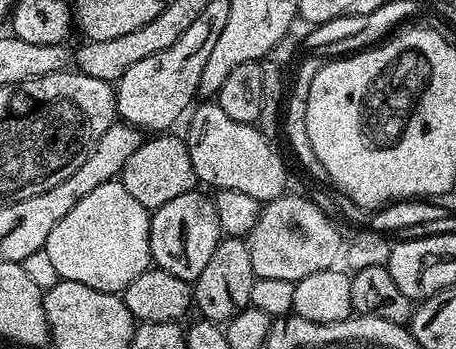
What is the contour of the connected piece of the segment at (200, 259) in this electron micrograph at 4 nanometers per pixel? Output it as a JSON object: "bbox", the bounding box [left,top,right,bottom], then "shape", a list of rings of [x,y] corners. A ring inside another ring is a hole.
{"bbox":[148,190,221,282],"shape":[[[200,190],[187,192],[166,202],[166,206],[151,213],[148,221],[148,250],[151,263],[174,274],[174,278],[182,278],[189,282],[196,281],[198,274],[202,274],[206,262],[210,262],[210,254],[214,254],[221,239],[218,214],[211,199],[207,195],[204,197]]]}

